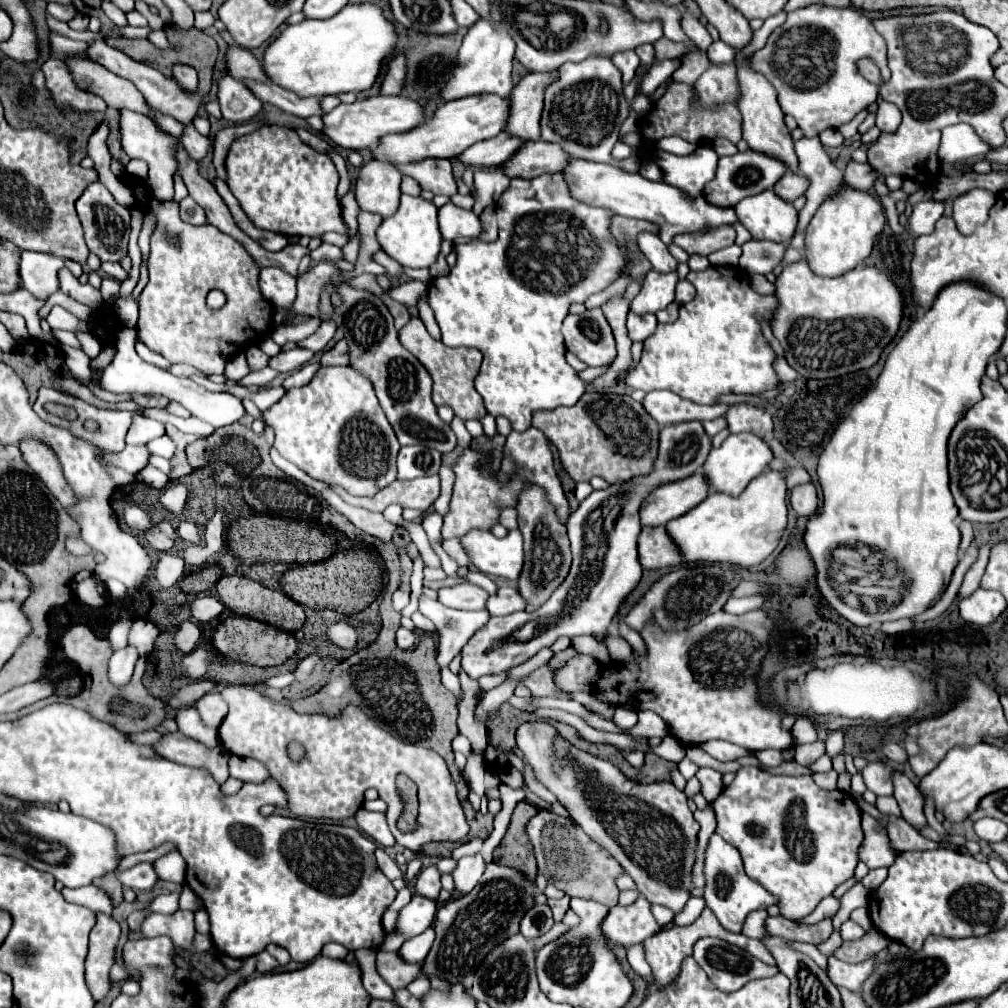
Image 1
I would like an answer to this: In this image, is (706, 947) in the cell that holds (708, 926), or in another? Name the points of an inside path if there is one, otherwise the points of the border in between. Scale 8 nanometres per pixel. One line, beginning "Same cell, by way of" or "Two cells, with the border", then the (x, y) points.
Two cells, with the border (692, 956), (694, 945), (701, 938), (713, 937), (725, 940), (729, 944), (734, 944), (760, 960)

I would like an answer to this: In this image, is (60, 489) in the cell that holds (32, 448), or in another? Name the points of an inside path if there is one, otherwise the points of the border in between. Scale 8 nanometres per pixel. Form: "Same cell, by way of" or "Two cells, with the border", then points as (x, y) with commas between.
Same cell, by way of (45, 468)

